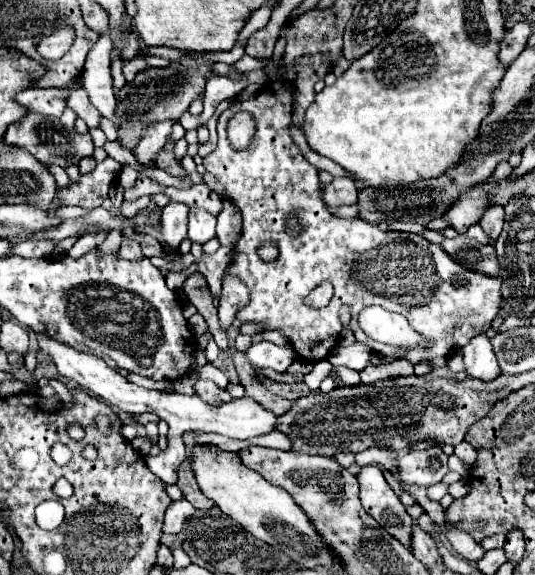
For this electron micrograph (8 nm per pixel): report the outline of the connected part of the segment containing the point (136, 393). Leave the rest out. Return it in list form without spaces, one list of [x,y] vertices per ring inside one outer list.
[[[36,335],[36,337],[38,337],[40,349],[44,349],[54,359],[56,369],[62,377],[68,377],[68,379],[76,381],[78,385],[82,385],[84,389],[102,397],[108,405],[114,405],[120,411],[136,413],[136,415],[156,413],[160,419],[164,419],[170,425],[172,433],[168,435],[168,447],[164,449],[164,453],[160,453],[158,457],[150,457],[150,455],[146,457],[146,461],[150,465],[150,471],[154,475],[158,475],[168,485],[174,485],[178,481],[176,469],[182,463],[182,459],[186,459],[186,447],[184,447],[184,441],[182,441],[182,435],[186,431],[196,429],[196,431],[220,433],[220,435],[234,437],[234,439],[252,439],[252,437],[266,435],[266,433],[276,429],[276,415],[272,411],[266,411],[258,401],[254,401],[250,397],[234,399],[230,403],[224,403],[220,409],[214,409],[214,407],[206,405],[200,397],[148,391],[148,389],[142,389],[134,383],[128,383],[122,375],[118,375],[114,369],[110,369],[106,363],[102,363],[102,359],[96,359],[94,355],[74,351],[72,347],[66,347],[64,343],[52,343],[52,339],[46,339],[46,335]]]

